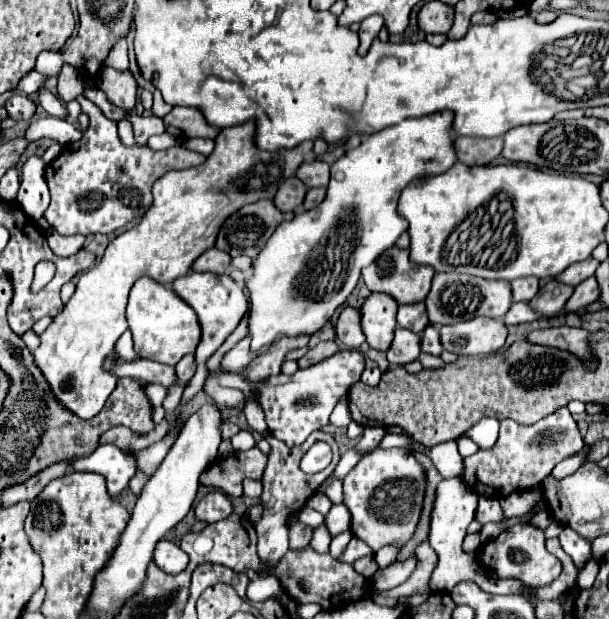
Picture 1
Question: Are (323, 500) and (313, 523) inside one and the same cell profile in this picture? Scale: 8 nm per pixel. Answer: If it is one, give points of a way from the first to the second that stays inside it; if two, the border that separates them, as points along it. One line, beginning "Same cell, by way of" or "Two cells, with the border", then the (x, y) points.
Two cells, with the border (305, 505), (307, 507), (317, 510), (325, 516)

